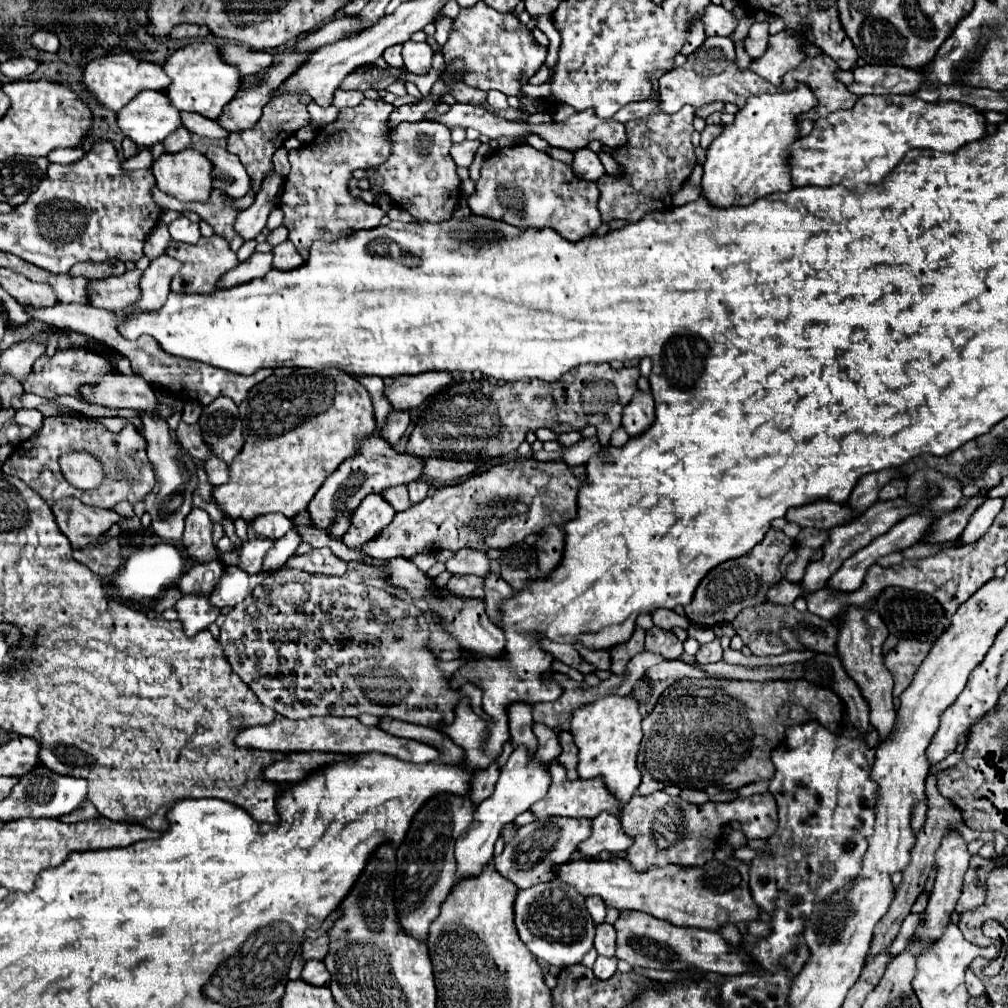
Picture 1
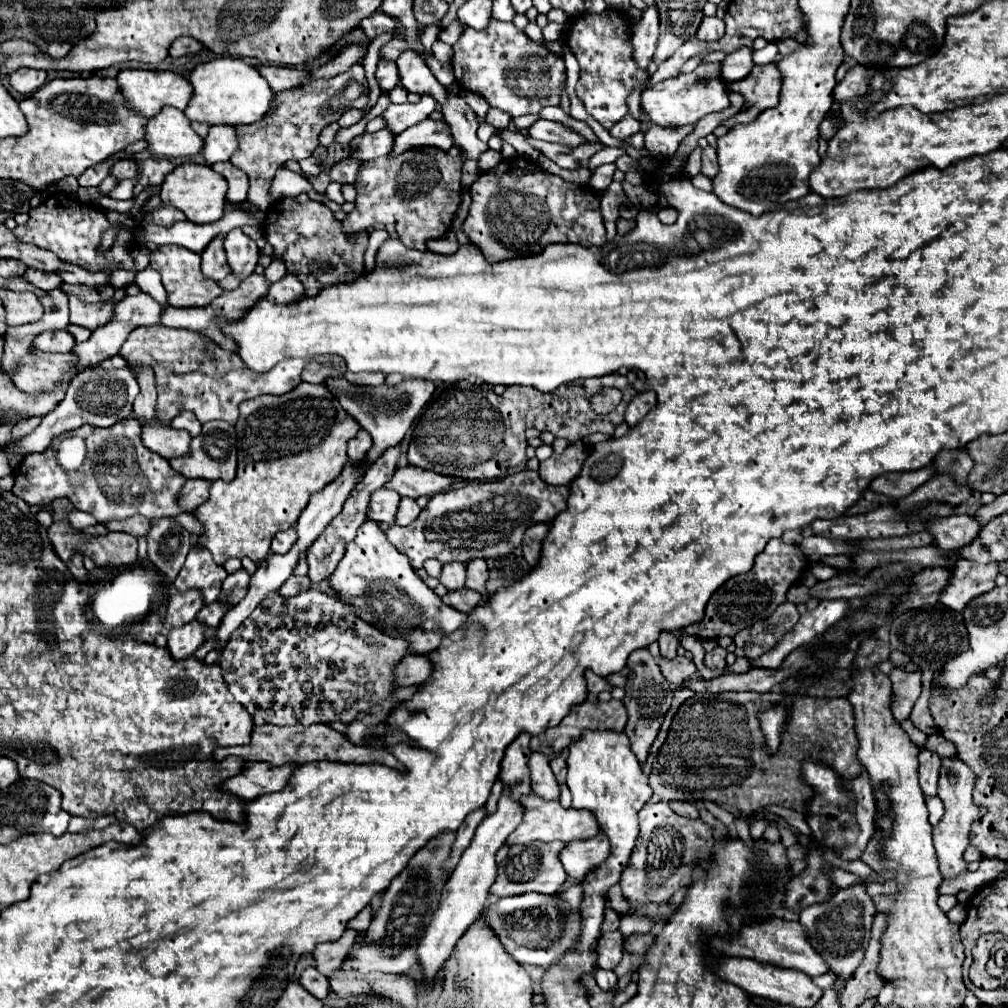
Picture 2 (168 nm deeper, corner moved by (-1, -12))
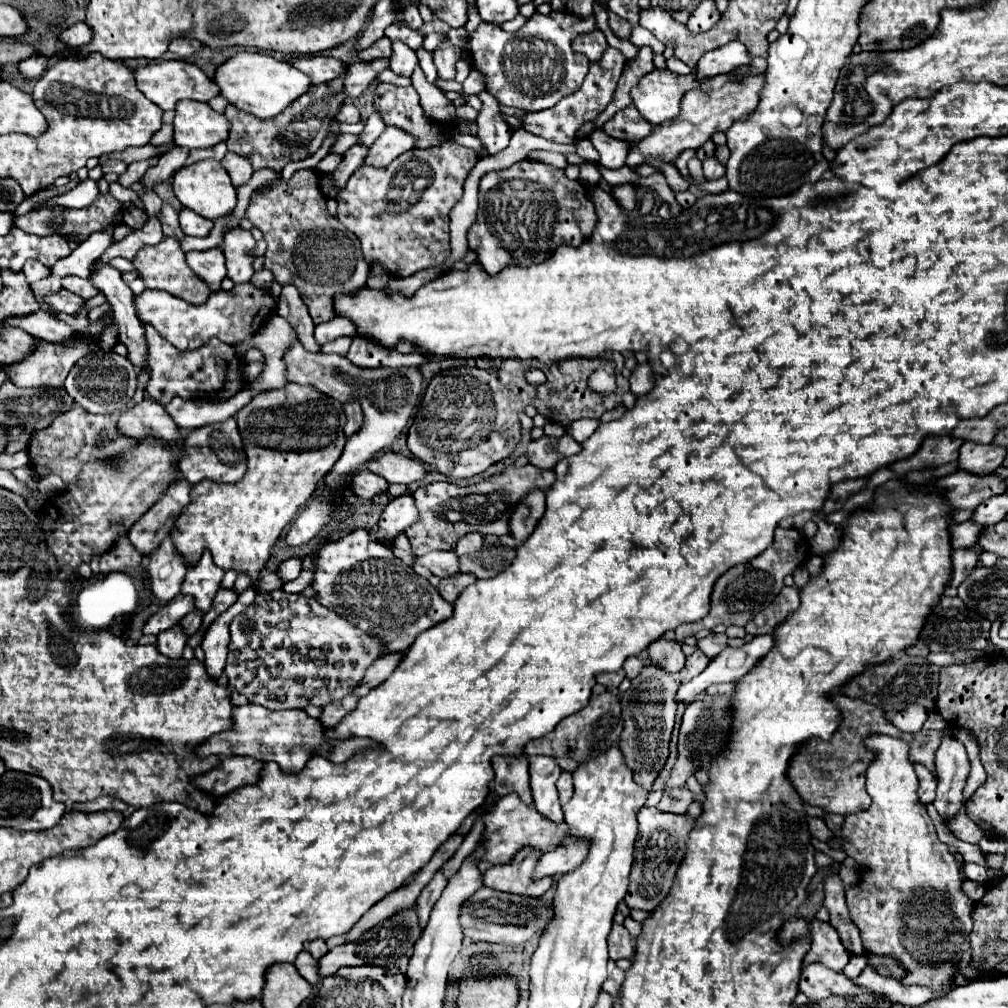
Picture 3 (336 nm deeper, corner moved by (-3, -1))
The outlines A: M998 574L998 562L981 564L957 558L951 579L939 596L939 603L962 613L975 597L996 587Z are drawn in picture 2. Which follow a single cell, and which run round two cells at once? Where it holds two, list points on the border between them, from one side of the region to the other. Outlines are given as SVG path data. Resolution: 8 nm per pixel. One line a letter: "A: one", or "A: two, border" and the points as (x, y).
A: one

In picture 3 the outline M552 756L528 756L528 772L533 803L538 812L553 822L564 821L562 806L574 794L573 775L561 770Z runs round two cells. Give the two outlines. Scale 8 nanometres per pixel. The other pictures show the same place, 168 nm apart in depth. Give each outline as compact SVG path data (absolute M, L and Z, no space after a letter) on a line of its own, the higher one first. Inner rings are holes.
M528 756L528 772L532 799L538 812L553 822L562 822L564 821L564 813L556 787L562 770L555 760L556 758L552 758L552 756Z
M563 770L557 779L557 790L559 791L559 801L561 806L565 806L574 794L573 775L567 770Z

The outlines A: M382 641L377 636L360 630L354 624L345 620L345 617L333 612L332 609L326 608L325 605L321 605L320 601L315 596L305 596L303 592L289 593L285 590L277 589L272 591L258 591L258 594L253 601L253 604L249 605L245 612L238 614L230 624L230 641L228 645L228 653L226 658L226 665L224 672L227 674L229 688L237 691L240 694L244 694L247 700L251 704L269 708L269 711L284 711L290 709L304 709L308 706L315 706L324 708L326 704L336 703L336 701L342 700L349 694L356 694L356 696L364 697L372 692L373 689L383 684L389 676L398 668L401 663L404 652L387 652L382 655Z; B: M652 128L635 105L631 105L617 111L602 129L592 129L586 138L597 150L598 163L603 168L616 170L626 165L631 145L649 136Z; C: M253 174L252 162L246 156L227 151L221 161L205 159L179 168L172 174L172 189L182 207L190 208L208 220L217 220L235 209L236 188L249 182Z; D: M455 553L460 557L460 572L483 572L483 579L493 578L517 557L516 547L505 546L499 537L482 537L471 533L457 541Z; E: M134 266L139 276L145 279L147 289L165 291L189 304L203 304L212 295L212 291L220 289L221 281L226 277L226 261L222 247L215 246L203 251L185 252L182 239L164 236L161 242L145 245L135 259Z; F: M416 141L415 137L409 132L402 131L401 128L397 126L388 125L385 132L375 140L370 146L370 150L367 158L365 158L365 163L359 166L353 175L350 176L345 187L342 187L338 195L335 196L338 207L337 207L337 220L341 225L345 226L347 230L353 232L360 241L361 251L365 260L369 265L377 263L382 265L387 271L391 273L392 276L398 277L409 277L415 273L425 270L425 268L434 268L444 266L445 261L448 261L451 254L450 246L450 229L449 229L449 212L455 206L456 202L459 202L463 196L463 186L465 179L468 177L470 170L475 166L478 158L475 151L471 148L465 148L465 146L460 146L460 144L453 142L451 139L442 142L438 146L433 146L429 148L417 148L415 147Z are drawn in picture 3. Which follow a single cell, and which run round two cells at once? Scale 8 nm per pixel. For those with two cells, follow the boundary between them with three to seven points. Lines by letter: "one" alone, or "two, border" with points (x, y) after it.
A: two, border (382, 655), (367, 668), (352, 693)
B: two, border (602, 128), (608, 135), (616, 139), (623, 139), (631, 144)
C: two, border (220, 161), (228, 175), (235, 189)
D: two, border (484, 537), (483, 545), (479, 551), (460, 557)
E: two, border (186, 253), (185, 259), (188, 265), (207, 282), (212, 290)
F: two, border (414, 146), (397, 155), (384, 166), (365, 163)

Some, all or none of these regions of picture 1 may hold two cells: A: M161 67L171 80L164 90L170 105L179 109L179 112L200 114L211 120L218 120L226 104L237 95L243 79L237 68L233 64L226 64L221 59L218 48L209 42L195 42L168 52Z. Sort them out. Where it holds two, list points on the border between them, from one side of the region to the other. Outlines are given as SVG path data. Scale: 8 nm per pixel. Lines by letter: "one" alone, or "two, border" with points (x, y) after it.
A: one

